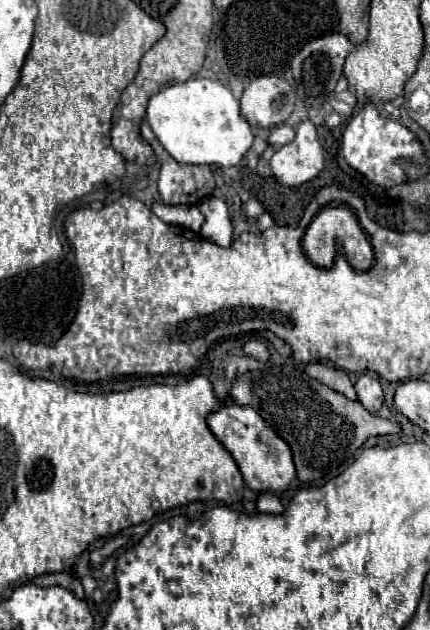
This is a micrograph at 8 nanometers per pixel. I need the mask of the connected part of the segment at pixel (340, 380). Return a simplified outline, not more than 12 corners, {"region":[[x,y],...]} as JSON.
{"region":[[324,363],[306,365],[304,373],[326,387],[356,399],[344,369]]}

